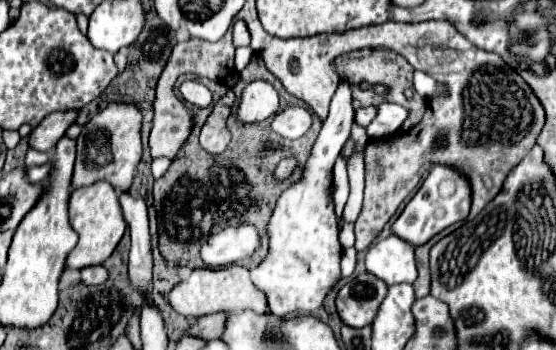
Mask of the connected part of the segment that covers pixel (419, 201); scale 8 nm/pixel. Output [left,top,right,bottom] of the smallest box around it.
[392,165,470,247]

